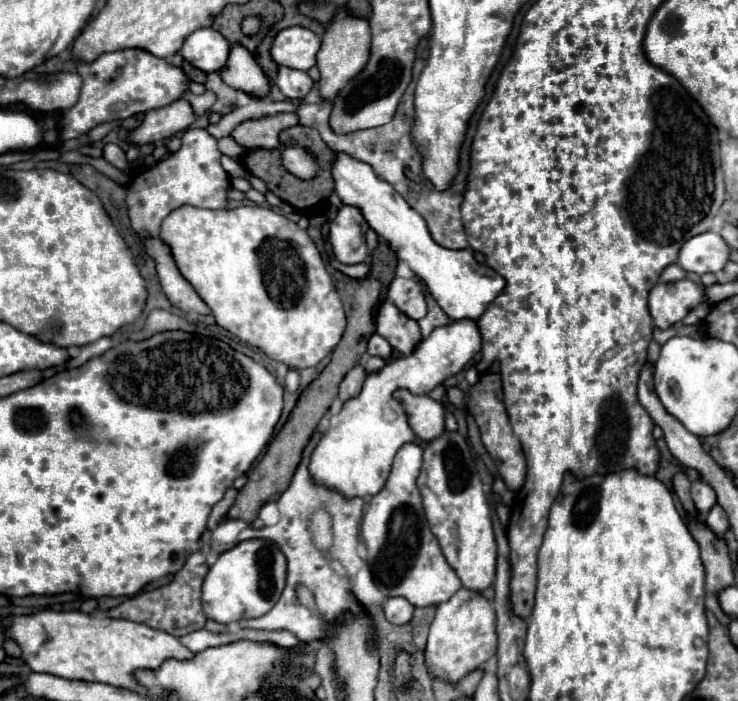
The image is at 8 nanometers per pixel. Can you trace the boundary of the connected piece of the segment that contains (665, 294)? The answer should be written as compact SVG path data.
M680 279L674 283L658 283L648 297L650 315L654 325L668 329L682 321L694 307L708 299L706 289L690 279Z

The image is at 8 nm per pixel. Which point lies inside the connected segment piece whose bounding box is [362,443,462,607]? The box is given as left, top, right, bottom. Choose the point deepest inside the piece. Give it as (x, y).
(405, 558)

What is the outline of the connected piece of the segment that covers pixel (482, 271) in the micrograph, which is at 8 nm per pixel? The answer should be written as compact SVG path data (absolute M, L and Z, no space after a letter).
M334 153L332 179L340 201L344 205L360 207L368 225L380 237L384 237L396 251L398 259L406 261L410 269L428 285L432 297L450 319L476 321L486 311L486 307L502 293L506 285L502 275L498 275L488 265L480 265L474 259L472 249L452 251L434 243L428 227L424 227L424 219L420 219L420 215L416 215L416 211L412 211L412 207L404 203L404 197L390 183L384 183L368 163L358 161L346 153Z

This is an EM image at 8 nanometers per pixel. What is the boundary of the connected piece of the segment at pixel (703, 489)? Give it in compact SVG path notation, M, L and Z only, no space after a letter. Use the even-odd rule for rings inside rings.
M696 479L692 483L692 499L702 515L706 515L716 505L716 493L704 479Z

